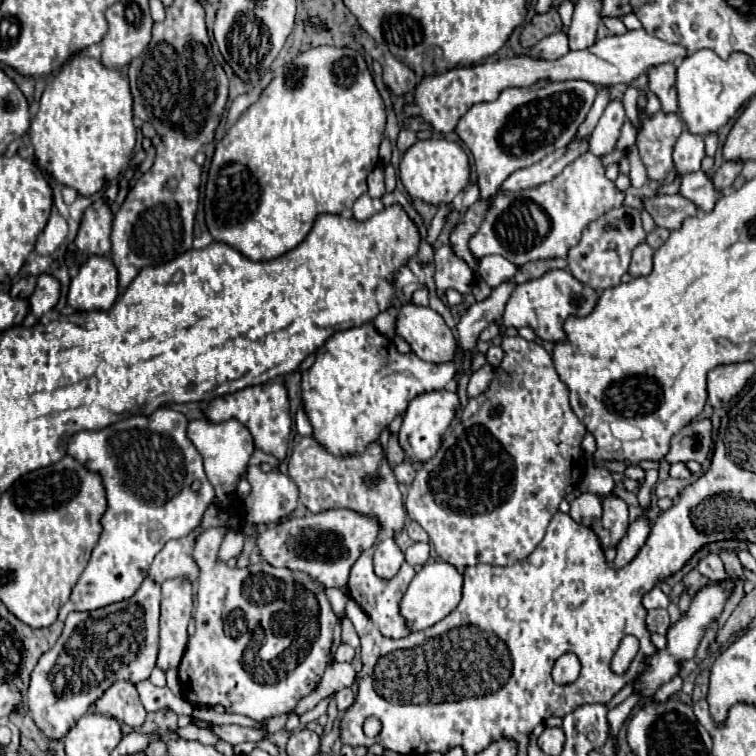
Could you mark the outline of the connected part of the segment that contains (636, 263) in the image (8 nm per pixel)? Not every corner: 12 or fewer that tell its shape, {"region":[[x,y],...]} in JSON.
{"region":[[634,247],[630,269],[632,277],[650,273],[652,247]]}

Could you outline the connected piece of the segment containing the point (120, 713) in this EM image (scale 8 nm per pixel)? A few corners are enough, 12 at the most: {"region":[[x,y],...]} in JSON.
{"region":[[128,681],[114,683],[96,711],[130,727],[144,723],[146,711]]}

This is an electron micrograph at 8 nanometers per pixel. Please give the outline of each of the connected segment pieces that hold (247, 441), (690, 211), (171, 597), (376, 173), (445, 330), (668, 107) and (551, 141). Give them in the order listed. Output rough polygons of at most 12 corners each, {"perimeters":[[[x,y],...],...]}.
{"perimeters":[[[194,419],[188,437],[204,457],[220,505],[234,499],[254,451],[234,419]],[[682,195],[642,197],[658,227],[680,229],[698,213]],[[162,583],[158,667],[178,667],[188,641],[194,587]],[[384,169],[368,175],[368,195],[380,199],[384,189]],[[404,303],[396,333],[428,363],[456,359],[458,341],[430,307]],[[672,63],[648,69],[648,87],[666,113],[678,109],[676,67]],[[540,81],[472,105],[456,133],[474,155],[480,201],[466,241],[498,185],[566,147],[594,103],[588,81]]]}

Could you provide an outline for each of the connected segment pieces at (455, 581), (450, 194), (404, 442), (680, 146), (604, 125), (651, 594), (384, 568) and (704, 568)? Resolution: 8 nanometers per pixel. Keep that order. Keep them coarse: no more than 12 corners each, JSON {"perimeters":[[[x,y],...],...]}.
{"perimeters":[[[446,561],[422,565],[400,603],[410,631],[460,603],[462,575]],[[444,137],[400,161],[410,197],[450,203],[470,181],[468,157]],[[418,395],[404,413],[400,447],[410,461],[436,455],[458,395]],[[686,129],[674,147],[678,175],[698,171],[704,137]],[[622,101],[606,105],[588,151],[598,157],[614,151],[626,113]],[[656,585],[642,597],[646,609],[668,607],[670,599]],[[384,539],[376,545],[374,573],[392,579],[404,563],[396,541]],[[708,553],[698,561],[698,571],[710,581],[726,577],[722,559]]]}

